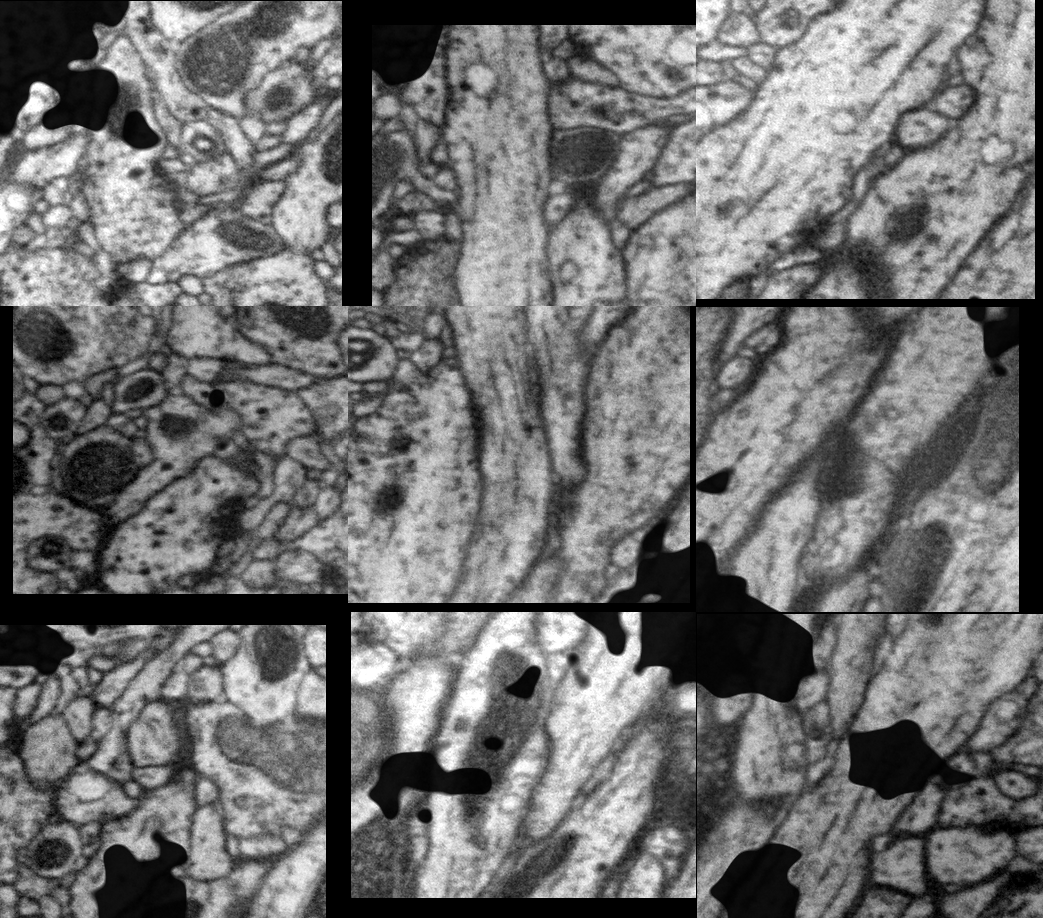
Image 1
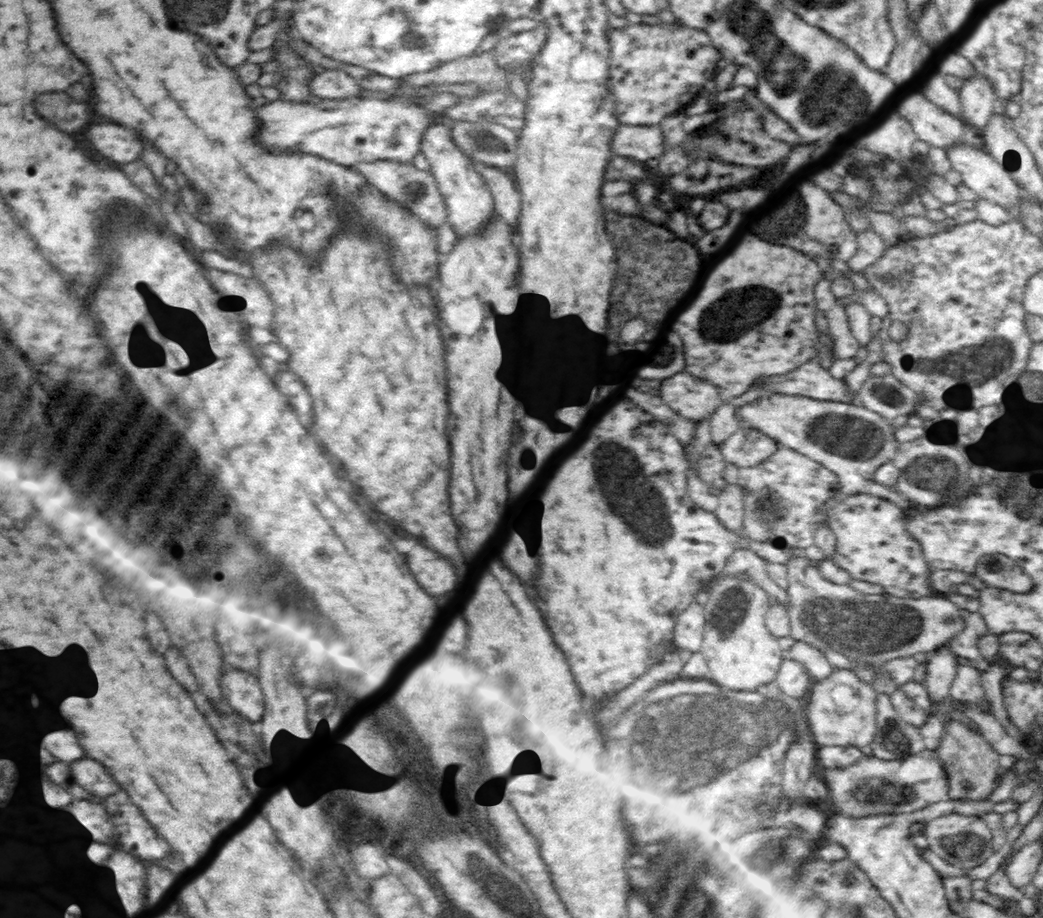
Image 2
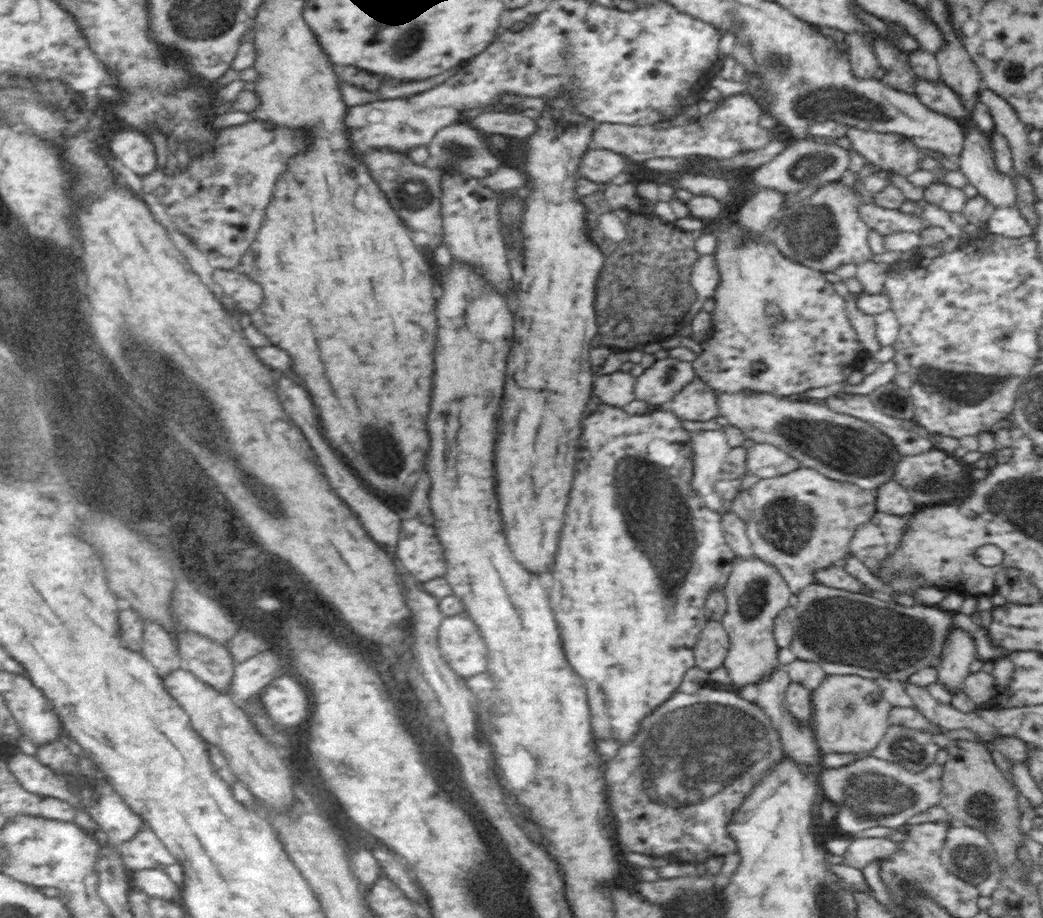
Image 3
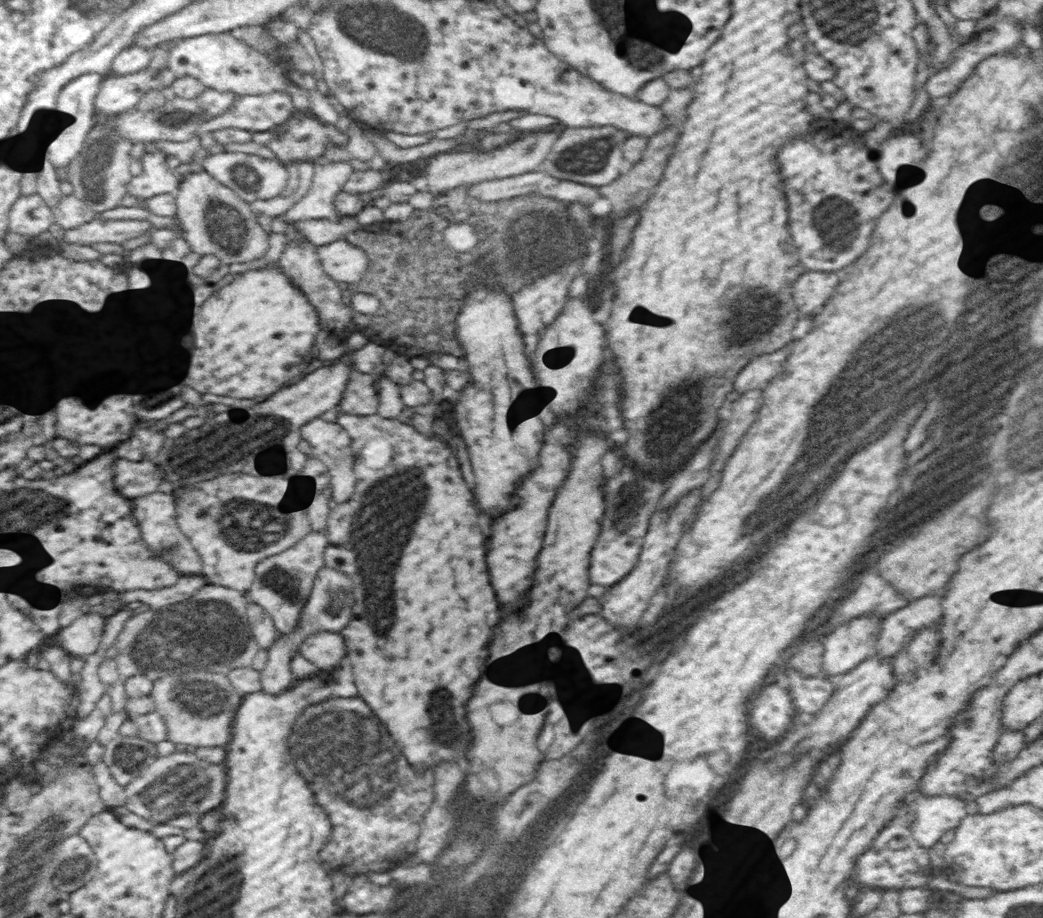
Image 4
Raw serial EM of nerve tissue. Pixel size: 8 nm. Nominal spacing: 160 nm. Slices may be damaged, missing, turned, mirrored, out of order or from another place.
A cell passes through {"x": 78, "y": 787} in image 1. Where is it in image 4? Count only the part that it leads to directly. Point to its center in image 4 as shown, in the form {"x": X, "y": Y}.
{"x": 176, "y": 790}

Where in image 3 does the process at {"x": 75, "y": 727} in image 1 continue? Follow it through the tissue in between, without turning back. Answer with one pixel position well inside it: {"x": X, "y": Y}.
{"x": 959, "y": 651}

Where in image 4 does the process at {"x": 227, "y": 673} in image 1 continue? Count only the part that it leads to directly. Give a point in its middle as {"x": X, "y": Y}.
{"x": 281, "y": 584}

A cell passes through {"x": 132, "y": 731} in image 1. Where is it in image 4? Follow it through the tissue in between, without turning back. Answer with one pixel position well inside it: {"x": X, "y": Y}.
{"x": 198, "y": 708}

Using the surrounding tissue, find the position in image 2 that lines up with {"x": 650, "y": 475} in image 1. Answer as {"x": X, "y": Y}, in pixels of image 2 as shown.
{"x": 398, "y": 497}

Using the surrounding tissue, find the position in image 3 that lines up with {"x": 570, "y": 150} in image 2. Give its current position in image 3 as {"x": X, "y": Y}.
{"x": 566, "y": 144}

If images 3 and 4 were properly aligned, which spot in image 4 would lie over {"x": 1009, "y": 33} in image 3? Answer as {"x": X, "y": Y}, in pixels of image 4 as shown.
{"x": 33, "y": 33}

